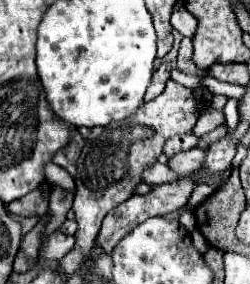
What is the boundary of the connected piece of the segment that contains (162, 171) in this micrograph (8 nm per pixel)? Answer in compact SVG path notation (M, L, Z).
M156 163L150 171L144 173L144 183L152 183L152 185L158 185L164 181L176 181L176 179L184 179L184 175L172 171L168 165L162 165L162 163Z

